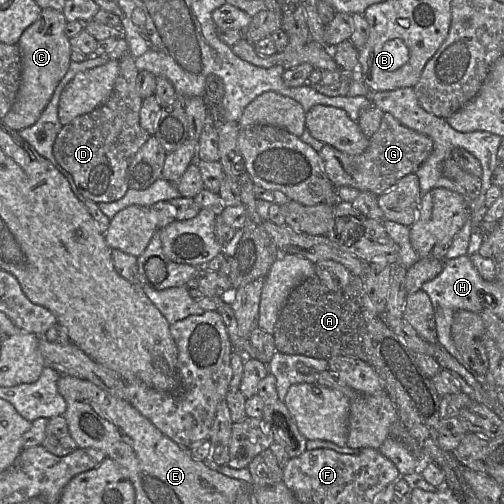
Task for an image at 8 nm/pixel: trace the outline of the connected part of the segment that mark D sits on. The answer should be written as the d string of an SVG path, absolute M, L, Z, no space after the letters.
M128 52L119 61L119 74L109 99L90 113L64 125L53 144L57 162L69 172L85 199L104 203L121 199L128 186L128 166L149 134L140 125L143 99L137 90L135 58Z

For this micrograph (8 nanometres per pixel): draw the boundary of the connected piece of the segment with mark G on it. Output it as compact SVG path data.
M385 112L379 128L369 138L369 146L364 152L349 155L325 144L318 153L328 178L336 188L349 186L378 196L388 191L404 176L415 173L429 157L432 149L433 141L430 137L404 126L393 115Z

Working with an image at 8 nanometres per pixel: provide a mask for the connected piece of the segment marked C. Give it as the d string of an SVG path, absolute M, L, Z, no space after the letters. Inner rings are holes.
M42 9L38 19L22 33L17 46L21 56L21 80L12 108L3 118L6 126L15 131L35 124L68 71L71 63L71 45L65 35L67 20L62 11Z

